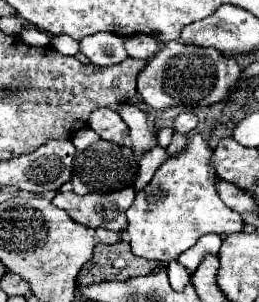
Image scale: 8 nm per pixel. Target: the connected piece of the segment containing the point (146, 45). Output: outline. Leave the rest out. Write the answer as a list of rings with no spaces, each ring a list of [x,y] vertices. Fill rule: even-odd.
[[[150,35],[126,37],[124,39],[124,47],[126,47],[126,51],[128,51],[130,57],[142,59],[142,61],[152,59],[160,51],[160,43],[154,37],[150,37]]]

